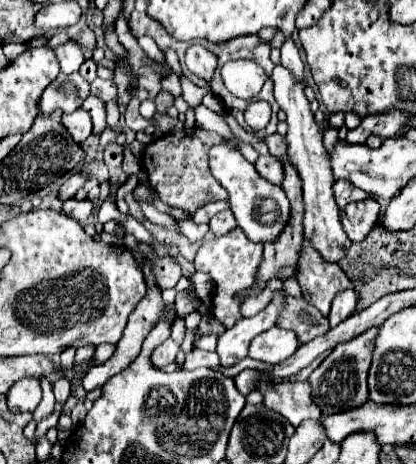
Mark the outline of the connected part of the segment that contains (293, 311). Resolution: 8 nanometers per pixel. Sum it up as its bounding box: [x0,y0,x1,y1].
[276,295,328,343]

